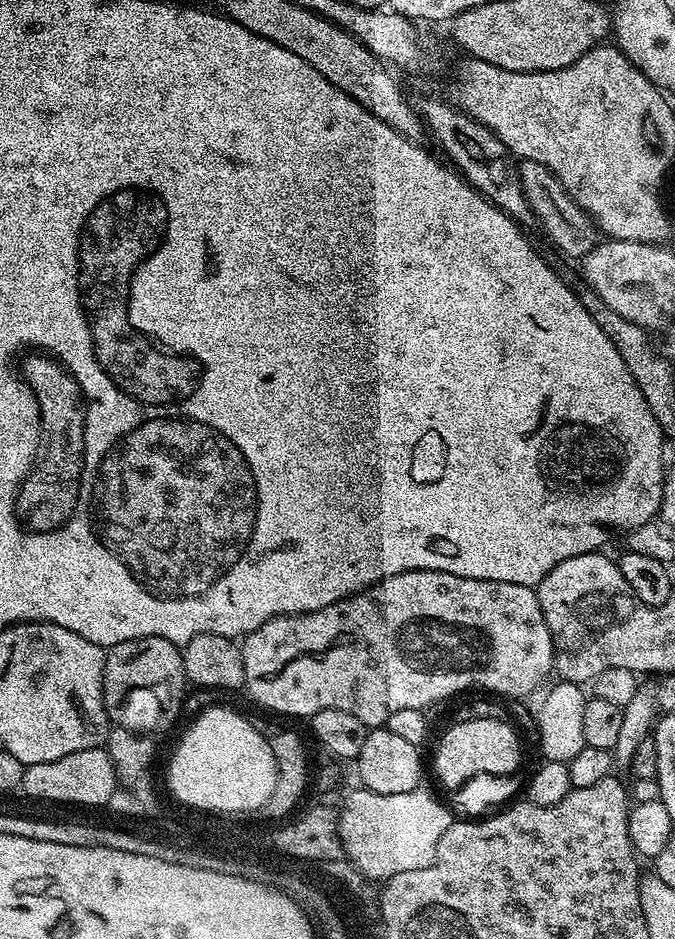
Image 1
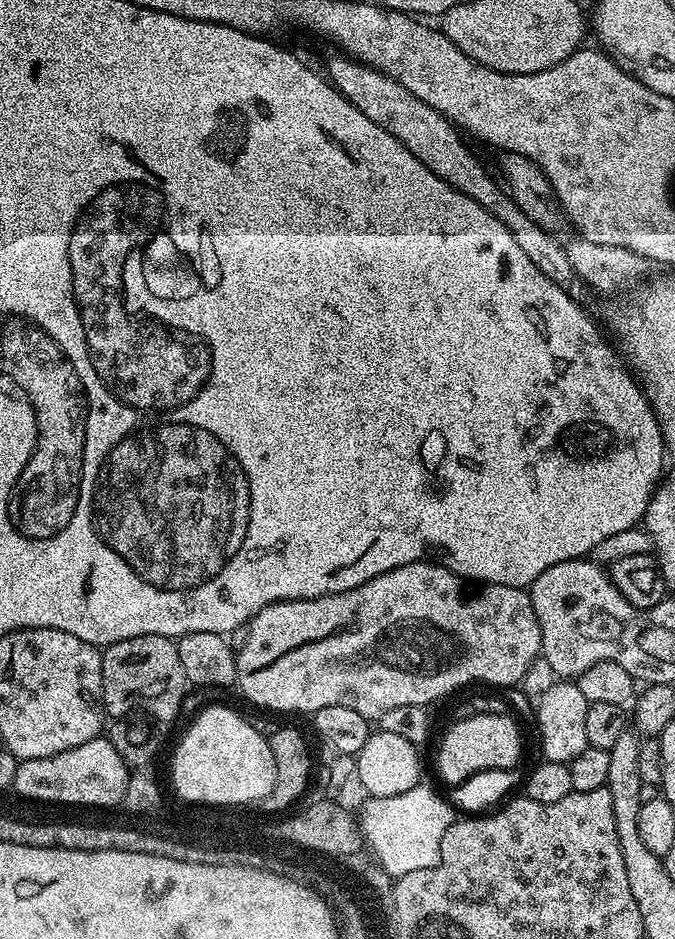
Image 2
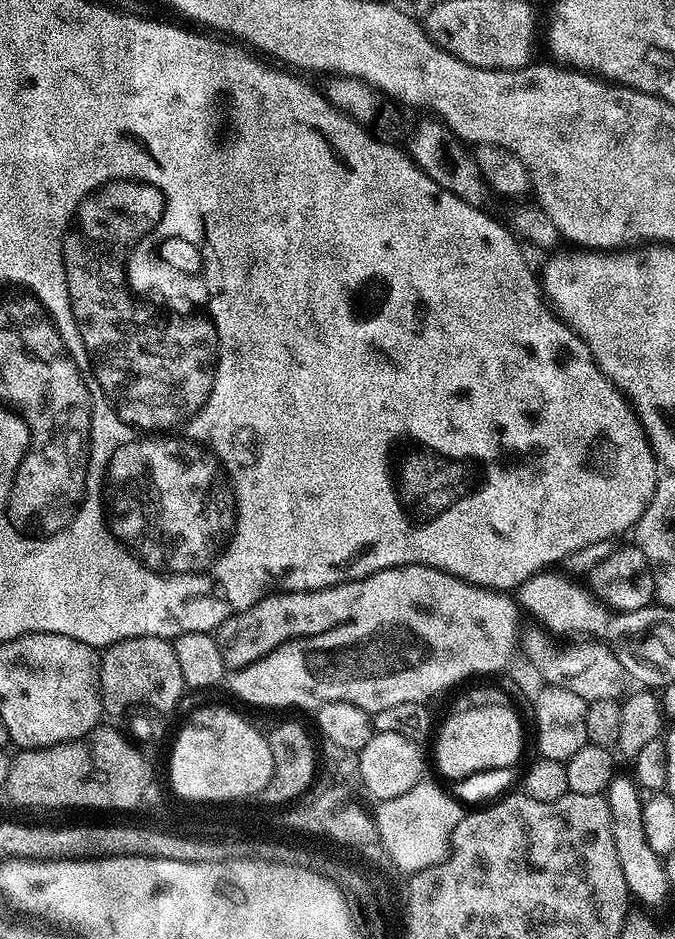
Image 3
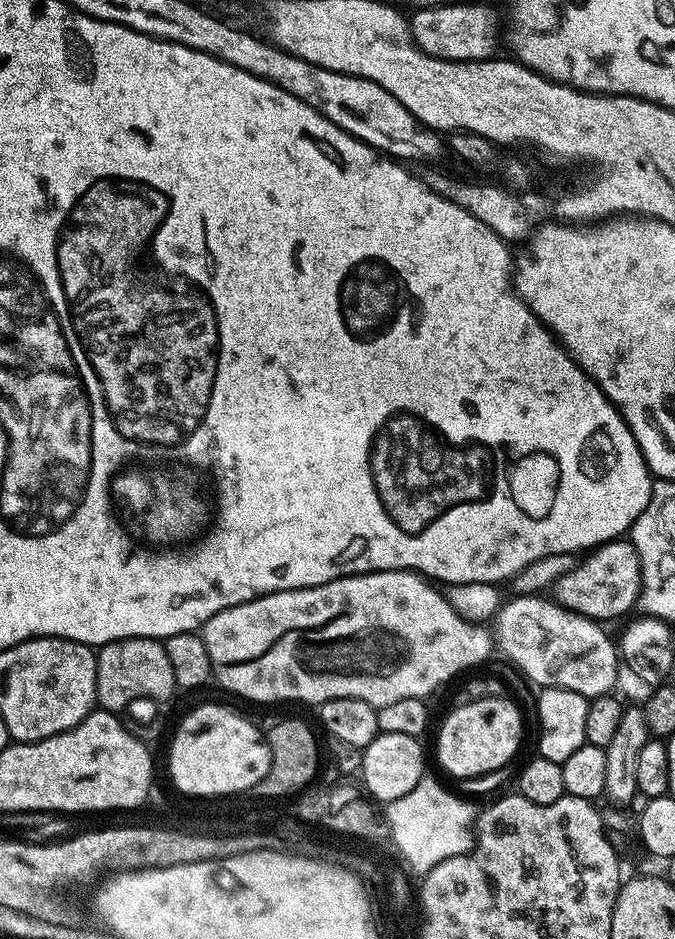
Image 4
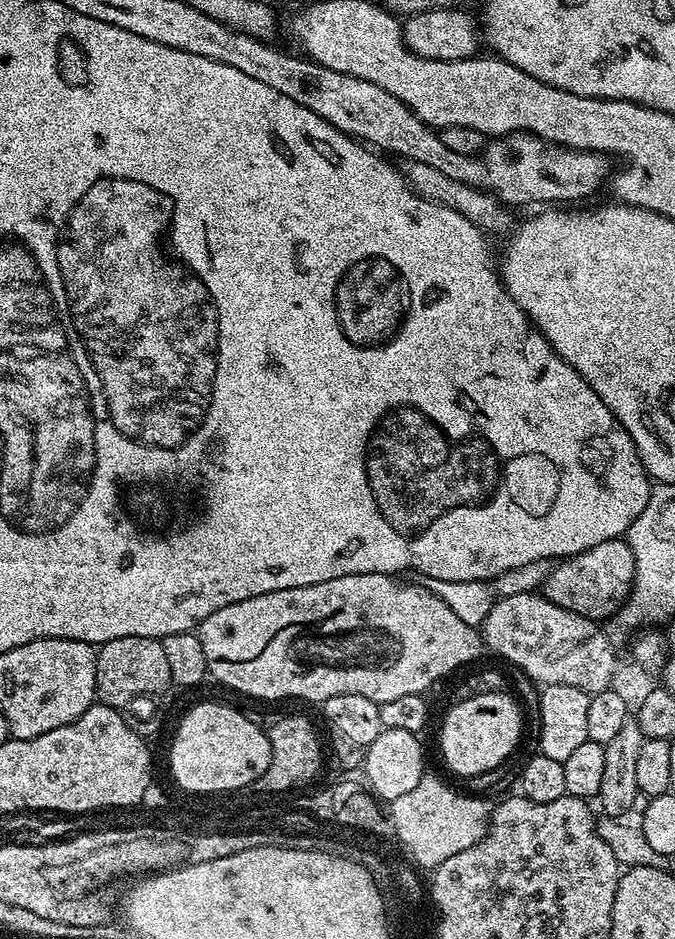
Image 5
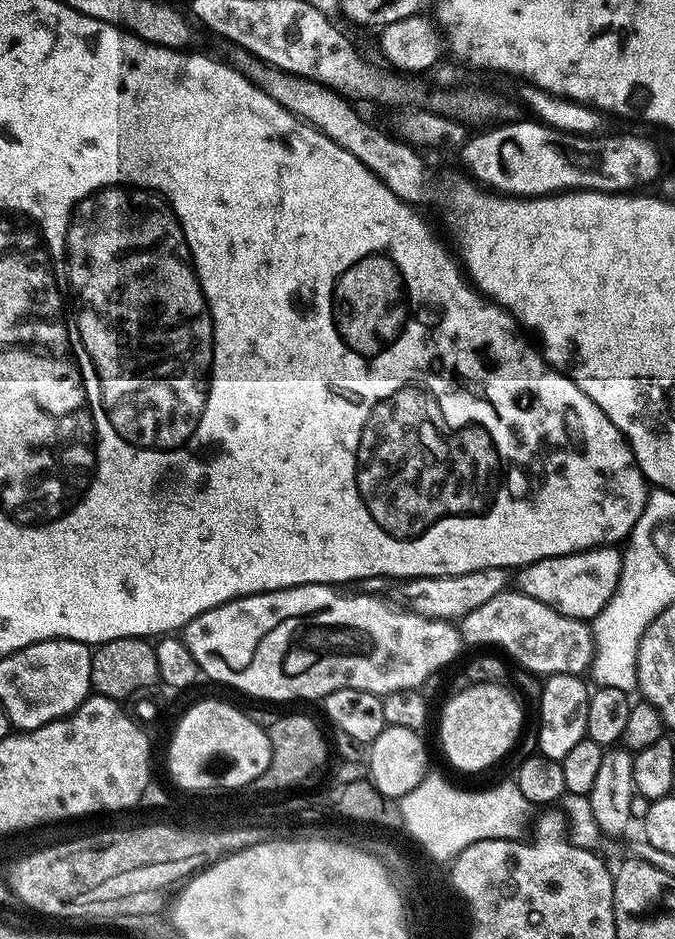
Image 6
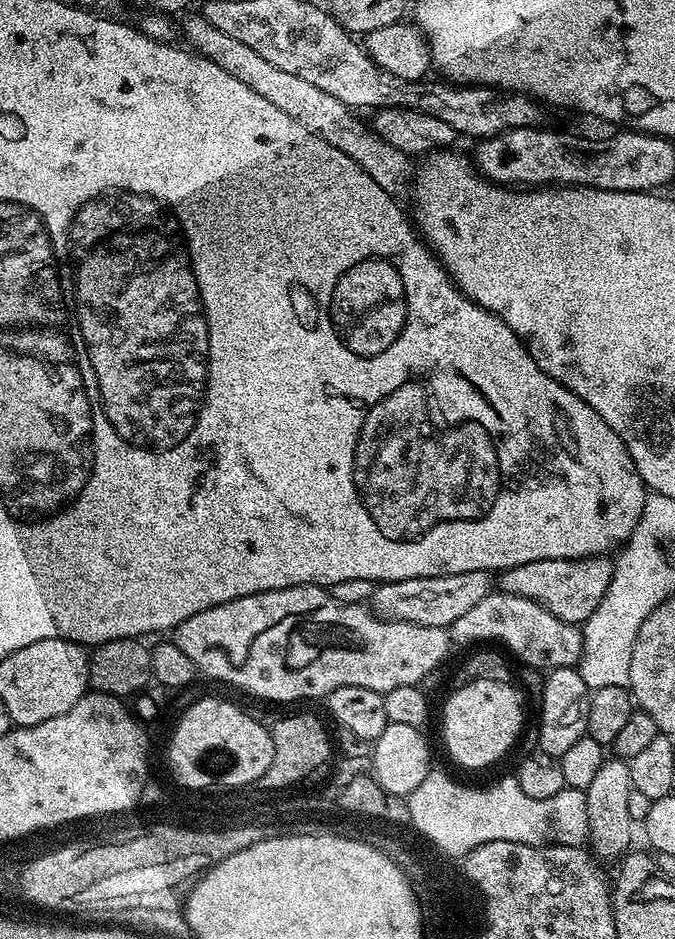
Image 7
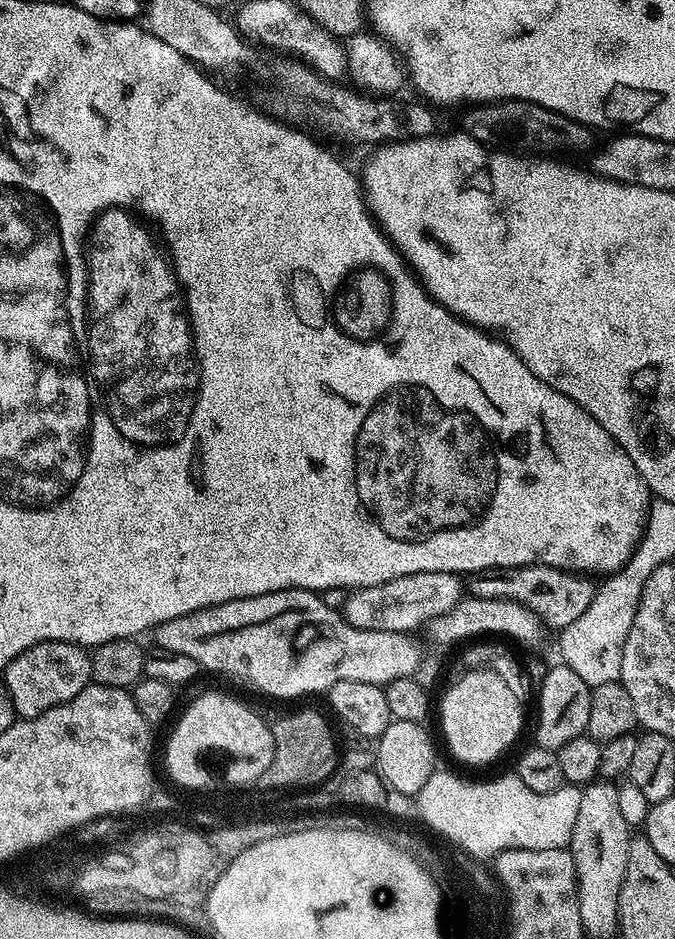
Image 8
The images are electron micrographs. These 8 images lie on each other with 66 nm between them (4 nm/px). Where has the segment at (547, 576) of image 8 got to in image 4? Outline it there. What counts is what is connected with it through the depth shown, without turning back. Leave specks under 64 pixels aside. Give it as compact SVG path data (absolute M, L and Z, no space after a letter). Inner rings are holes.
M621 538L609 540L607 544L589 551L570 574L563 575L554 585L554 600L579 616L605 622L626 615L632 607L635 609L643 586L642 562L638 558L638 550L631 539Z

